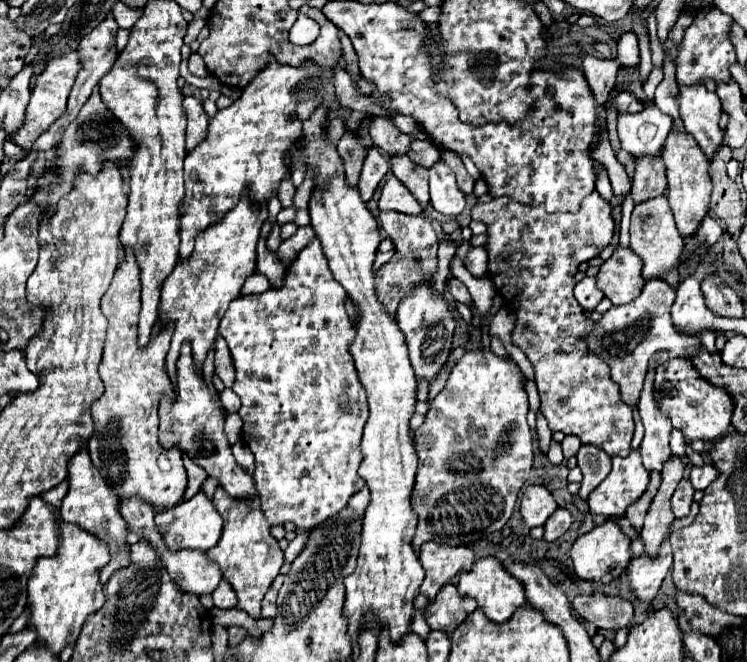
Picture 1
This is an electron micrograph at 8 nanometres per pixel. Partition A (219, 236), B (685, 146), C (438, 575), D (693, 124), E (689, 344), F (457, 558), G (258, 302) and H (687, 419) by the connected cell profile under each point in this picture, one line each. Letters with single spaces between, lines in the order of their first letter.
A
B
C F
D
E
G
H

